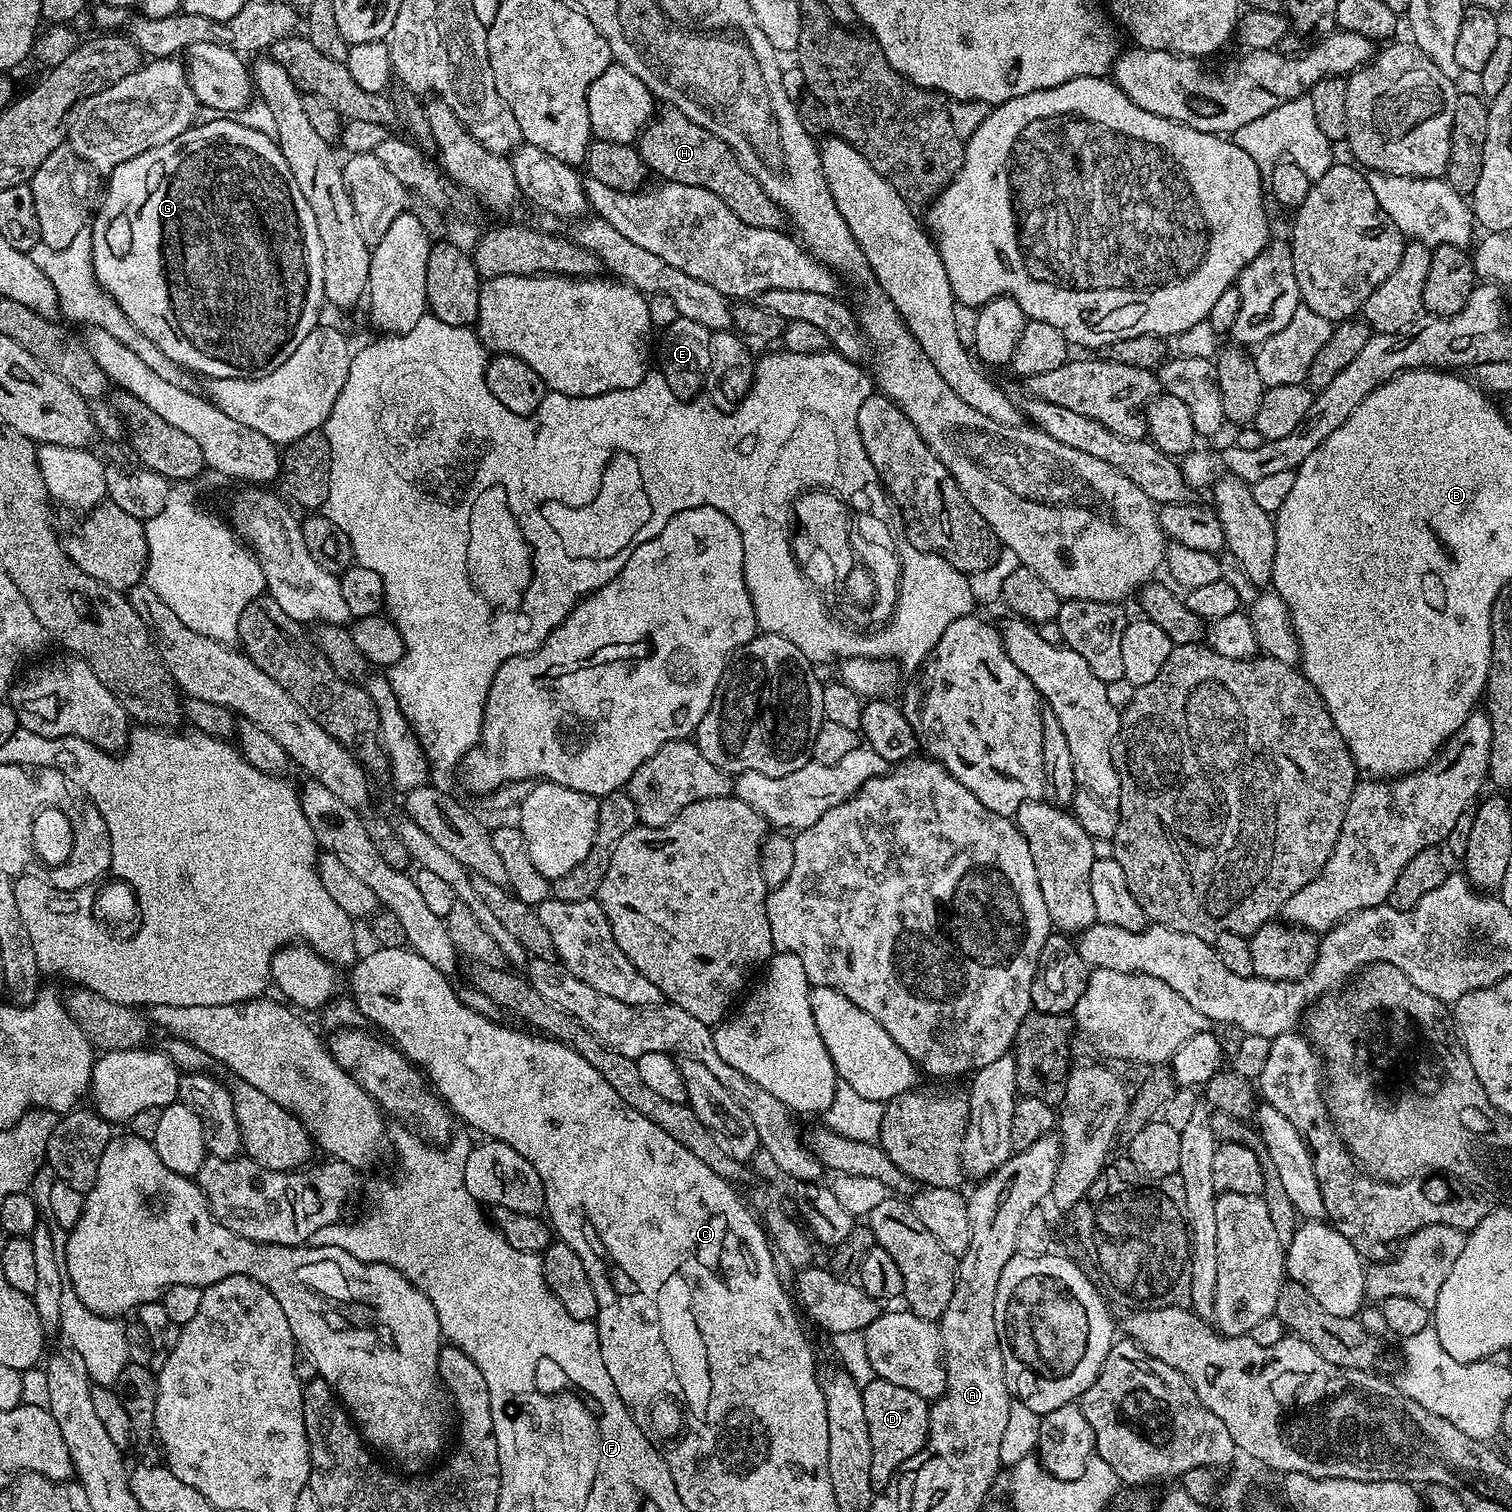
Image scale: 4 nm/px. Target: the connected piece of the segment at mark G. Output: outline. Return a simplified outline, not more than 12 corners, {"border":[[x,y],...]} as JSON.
{"border":[[212,119],[122,162],[100,287],[208,380],[326,304],[275,139]]}

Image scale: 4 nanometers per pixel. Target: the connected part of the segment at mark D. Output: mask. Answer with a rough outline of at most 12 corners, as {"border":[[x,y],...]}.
{"border":[[863,1385],[870,1482],[883,1486],[928,1437],[929,1401]]}

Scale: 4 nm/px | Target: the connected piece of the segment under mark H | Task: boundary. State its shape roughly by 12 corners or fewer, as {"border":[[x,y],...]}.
{"border":[[661,109],[638,141],[651,173],[718,194],[746,226],[784,213],[722,138]]}

